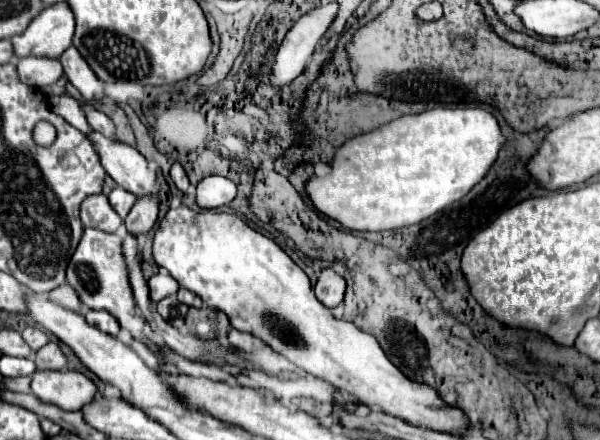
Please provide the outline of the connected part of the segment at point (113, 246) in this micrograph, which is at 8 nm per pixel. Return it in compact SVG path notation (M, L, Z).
M85 227L78 249L70 259L66 281L76 289L84 305L88 305L90 309L108 311L112 317L116 317L120 327L132 335L132 339L144 343L156 357L160 357L160 347L146 337L146 331L144 331L146 323L144 323L144 317L138 313L138 307L132 295L126 261L122 257L122 237L118 233L102 233L102 231Z

